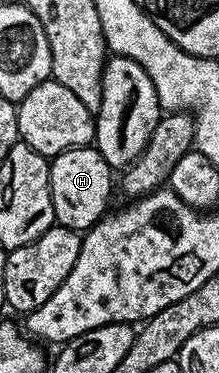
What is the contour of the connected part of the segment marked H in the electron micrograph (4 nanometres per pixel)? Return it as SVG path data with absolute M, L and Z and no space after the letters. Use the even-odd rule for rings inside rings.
M77 146L74 150L65 150L57 154L50 162L50 195L54 220L57 225L67 226L69 230L85 232L107 213L106 205L110 202L110 174L112 167L102 159L102 153L97 148L90 146Z

